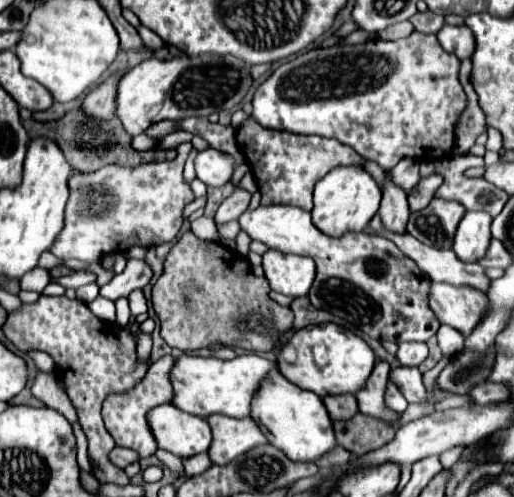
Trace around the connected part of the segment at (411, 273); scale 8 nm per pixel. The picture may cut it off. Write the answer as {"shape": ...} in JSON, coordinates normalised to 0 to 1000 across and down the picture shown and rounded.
{"shape":[[[504,412],[500,421],[481,421],[465,437],[469,461],[496,485],[516,489],[527,501],[547,509],[574,509],[574,513],[601,513],[617,529],[617,561],[601,586],[601,602],[617,622],[632,622],[737,686],[831,686],[839,674],[850,670],[854,646],[839,630],[831,614],[831,565],[835,557],[796,521],[776,509],[772,493],[757,481],[726,477],[726,469],[671,469],[663,477],[644,477],[621,465],[609,445],[605,429],[589,425],[570,412]]]}

